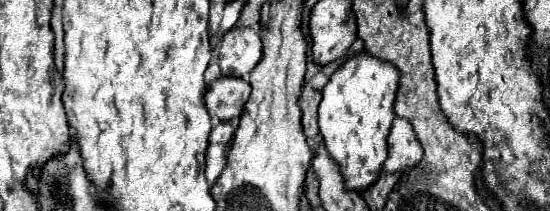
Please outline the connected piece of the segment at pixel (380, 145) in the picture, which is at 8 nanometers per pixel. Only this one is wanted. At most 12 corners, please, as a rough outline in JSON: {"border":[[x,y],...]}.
{"border":[[346,60],[322,90],[318,126],[346,190],[386,158],[398,70]]}

